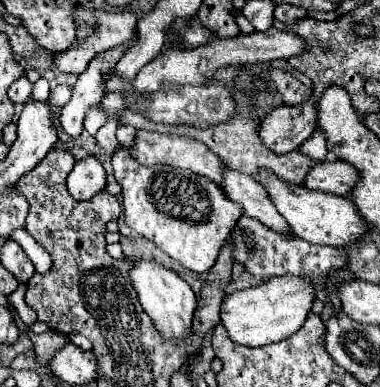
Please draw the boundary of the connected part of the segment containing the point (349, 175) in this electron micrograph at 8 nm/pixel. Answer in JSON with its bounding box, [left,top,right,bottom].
[303,161,359,195]

